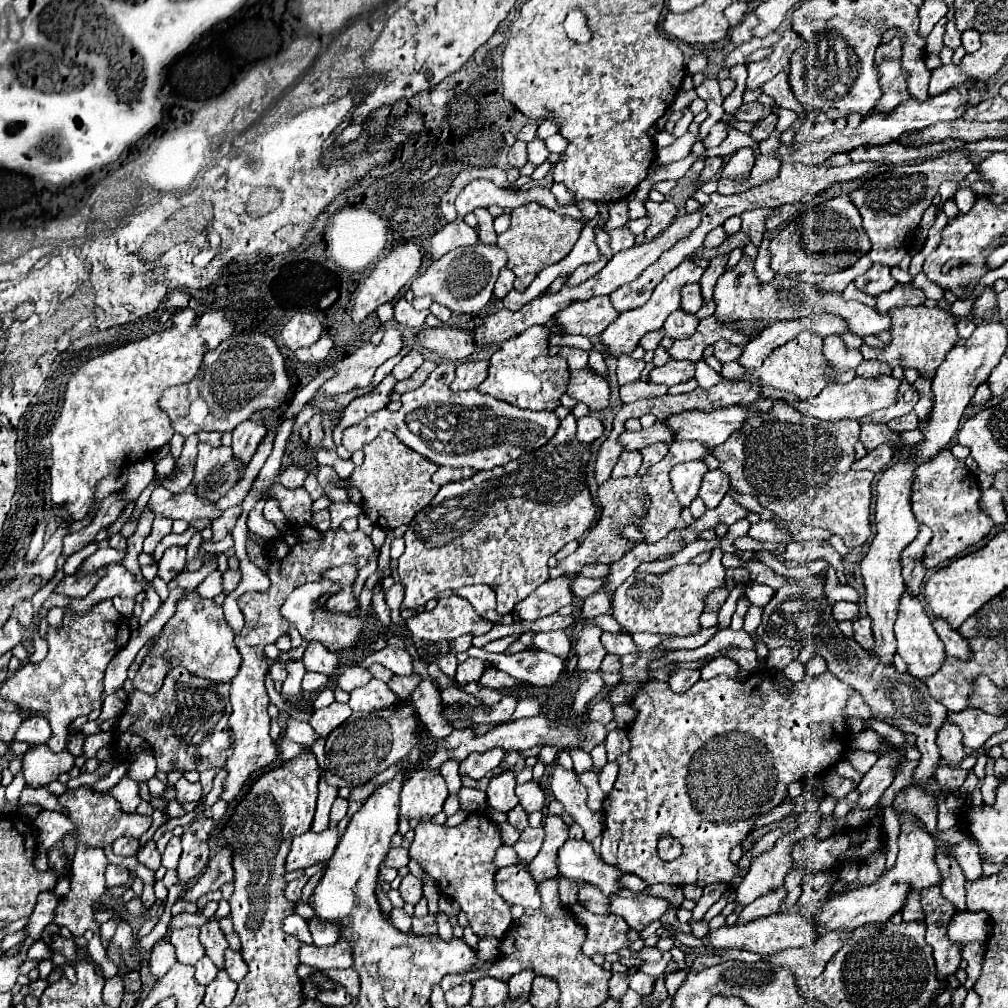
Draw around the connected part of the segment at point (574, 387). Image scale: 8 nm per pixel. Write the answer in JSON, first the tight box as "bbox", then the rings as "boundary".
{"bbox":[568,367,610,411],"boundary":[[[586,367],[582,371],[572,371],[568,383],[568,395],[574,397],[576,401],[586,403],[590,411],[604,411],[608,407],[610,387],[600,375],[594,375]]]}

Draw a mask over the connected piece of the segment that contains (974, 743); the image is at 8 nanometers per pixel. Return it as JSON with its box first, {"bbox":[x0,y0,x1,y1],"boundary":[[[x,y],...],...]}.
{"bbox":[948,707,1004,749],"boundary":[[[970,707],[960,713],[948,713],[948,721],[960,727],[964,735],[962,743],[964,747],[970,747],[970,749],[980,749],[990,735],[1004,729],[1004,719],[1000,719],[998,715],[972,711]]]}

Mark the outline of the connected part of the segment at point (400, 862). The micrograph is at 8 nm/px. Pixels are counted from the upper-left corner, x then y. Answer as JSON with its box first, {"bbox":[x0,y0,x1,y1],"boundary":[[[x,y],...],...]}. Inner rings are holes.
{"bbox":[384,847,410,869],"boundary":[[[398,847],[398,849],[392,849],[384,861],[386,867],[394,867],[394,869],[400,869],[400,867],[406,867],[410,861],[410,855],[408,855],[408,849],[404,847]]]}

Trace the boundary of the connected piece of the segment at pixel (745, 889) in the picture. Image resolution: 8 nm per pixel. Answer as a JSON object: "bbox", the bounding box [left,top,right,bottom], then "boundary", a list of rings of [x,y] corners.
{"bbox":[736,819,820,907],"boundary":[[[808,819],[796,831],[782,835],[774,843],[772,851],[766,851],[752,859],[742,885],[736,889],[738,907],[752,903],[754,899],[766,895],[766,891],[782,887],[784,877],[790,871],[790,845],[812,835],[818,829],[818,825],[820,825],[818,819]]]}

